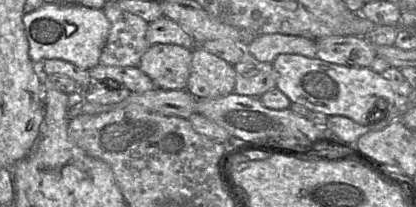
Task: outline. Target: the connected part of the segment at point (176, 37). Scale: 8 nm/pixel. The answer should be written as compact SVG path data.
M166 16L149 23L146 39L149 46L155 44L175 44L191 50L196 47L191 36L176 22Z

